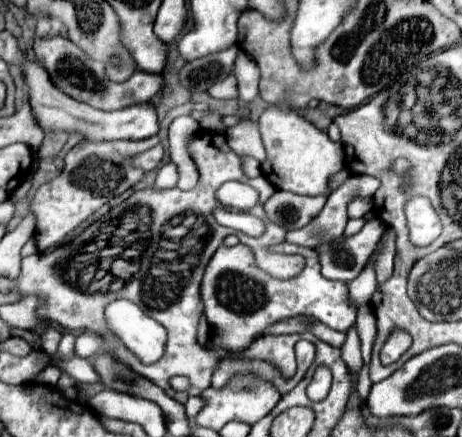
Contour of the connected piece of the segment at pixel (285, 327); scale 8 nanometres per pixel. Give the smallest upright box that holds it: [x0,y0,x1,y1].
[260,315,346,347]

